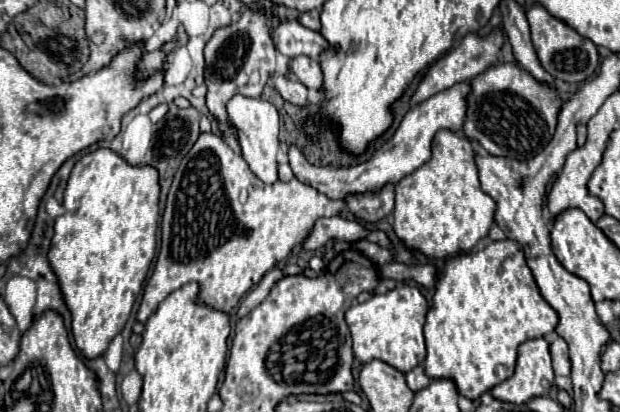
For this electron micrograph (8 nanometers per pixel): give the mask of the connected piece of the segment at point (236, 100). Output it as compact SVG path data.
M234 94L226 102L228 122L236 130L236 140L240 144L242 156L248 162L250 170L264 182L274 184L278 180L276 172L276 154L278 154L278 112L276 108L262 98L248 98L242 94Z

